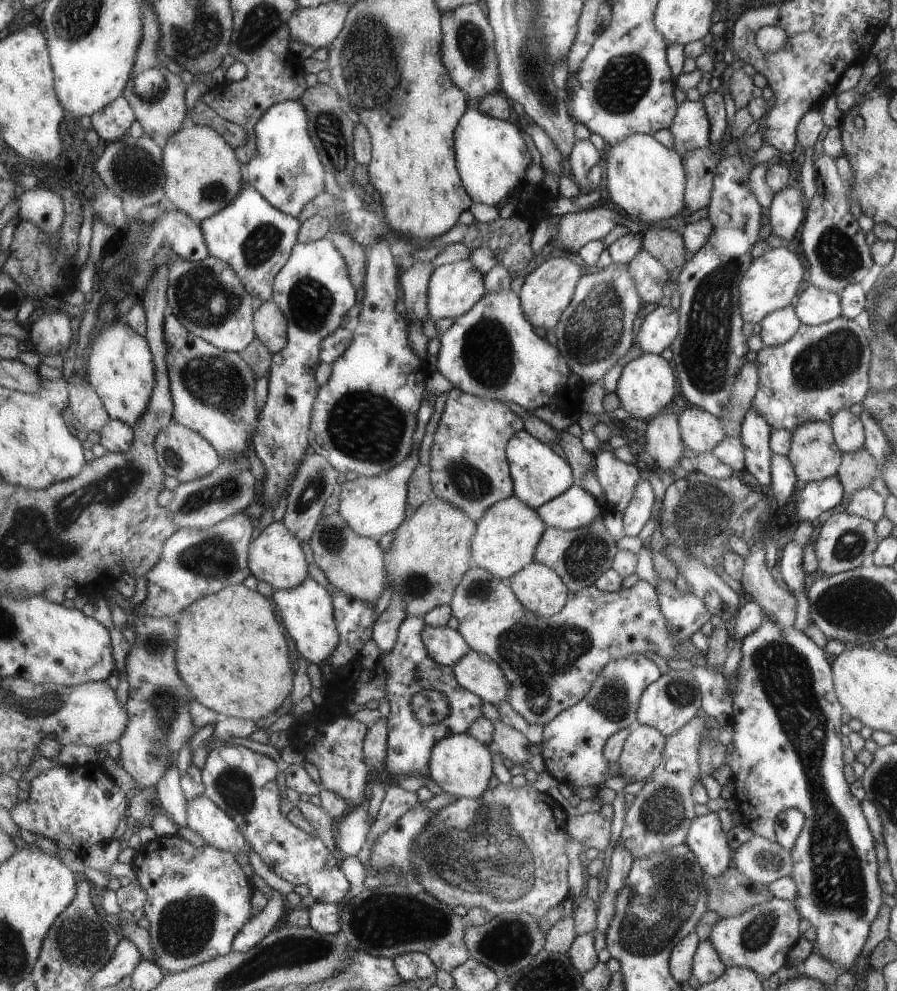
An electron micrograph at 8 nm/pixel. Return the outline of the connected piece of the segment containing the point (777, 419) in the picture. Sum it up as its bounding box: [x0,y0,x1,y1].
[750,315,872,431]

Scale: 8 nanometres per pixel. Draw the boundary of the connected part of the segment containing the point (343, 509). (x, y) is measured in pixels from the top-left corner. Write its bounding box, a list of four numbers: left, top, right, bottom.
[337,448,419,538]

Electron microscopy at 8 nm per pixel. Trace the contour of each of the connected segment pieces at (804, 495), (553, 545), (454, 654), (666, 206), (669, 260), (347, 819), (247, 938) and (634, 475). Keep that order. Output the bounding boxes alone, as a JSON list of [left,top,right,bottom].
[[795,475,843,522],[536,513,618,594],[422,624,472,668],[606,135,686,223],[643,228,685,271],[334,803,373,858],[233,890,285,953],[594,448,641,513]]

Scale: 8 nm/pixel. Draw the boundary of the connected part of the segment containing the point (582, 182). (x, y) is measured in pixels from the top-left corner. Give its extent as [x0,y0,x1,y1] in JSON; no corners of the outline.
[569,140,601,195]

